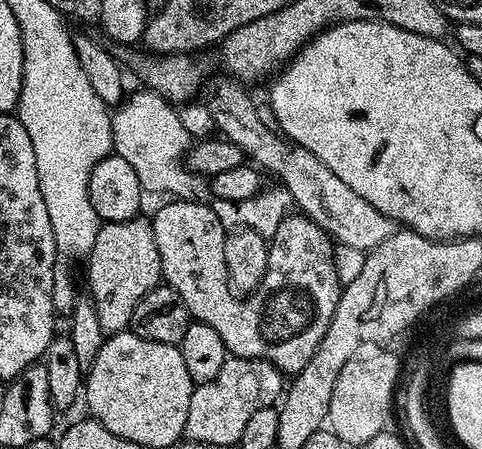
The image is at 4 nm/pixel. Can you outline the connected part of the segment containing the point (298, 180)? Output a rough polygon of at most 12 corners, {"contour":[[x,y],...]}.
{"contour":[[220,74],[202,97],[220,131],[337,245],[367,254],[394,221],[326,162],[260,121]]}

